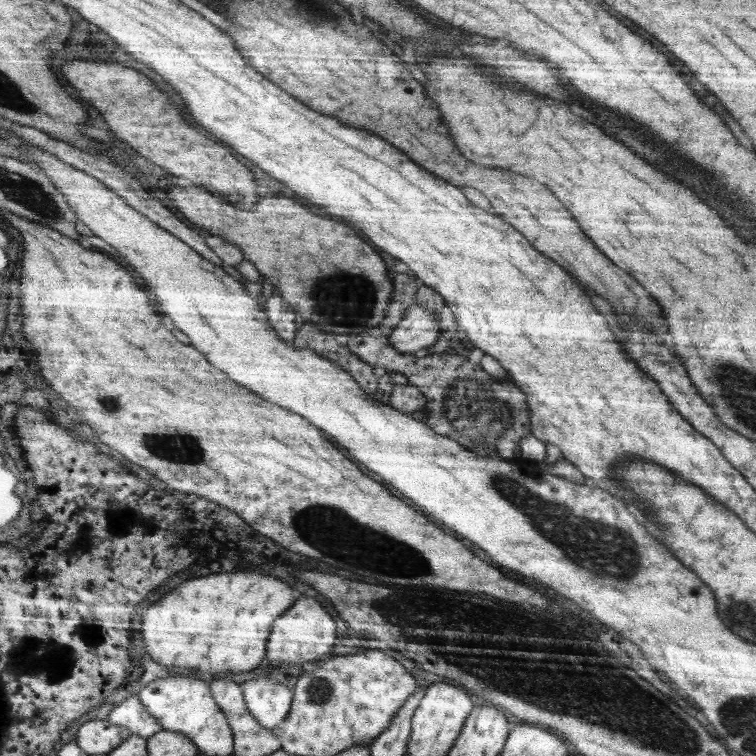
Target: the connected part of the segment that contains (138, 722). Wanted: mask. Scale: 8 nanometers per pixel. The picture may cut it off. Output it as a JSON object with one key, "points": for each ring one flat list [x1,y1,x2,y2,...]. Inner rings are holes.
{"points":[[132,696,130,700,126,700,122,706,116,706,116,710,110,714,110,722,116,726,124,726,130,728,132,734,142,736,142,738,150,738,156,732,162,730,162,725,155,716,152,716,140,702,138,696]]}

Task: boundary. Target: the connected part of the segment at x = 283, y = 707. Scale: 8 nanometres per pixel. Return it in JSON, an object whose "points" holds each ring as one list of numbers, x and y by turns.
{"points":[[258,676,244,682,242,688,248,710,264,727,272,731,284,722,293,698,285,684,269,676]]}

